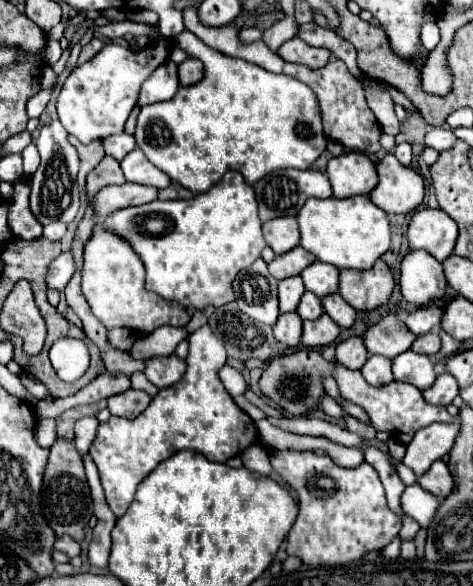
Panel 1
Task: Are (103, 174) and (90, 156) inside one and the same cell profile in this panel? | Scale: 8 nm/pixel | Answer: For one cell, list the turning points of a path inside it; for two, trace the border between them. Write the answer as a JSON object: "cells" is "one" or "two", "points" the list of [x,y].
{"cells":"two","points":[[85,192],[86,179],[89,175],[89,172],[92,172],[106,155]]}

